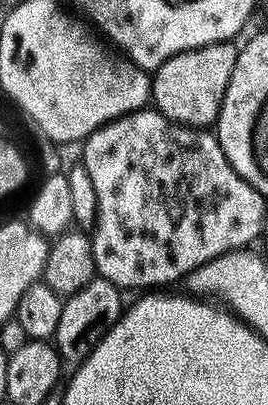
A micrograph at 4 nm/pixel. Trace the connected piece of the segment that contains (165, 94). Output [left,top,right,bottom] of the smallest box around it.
[152,41,239,129]

